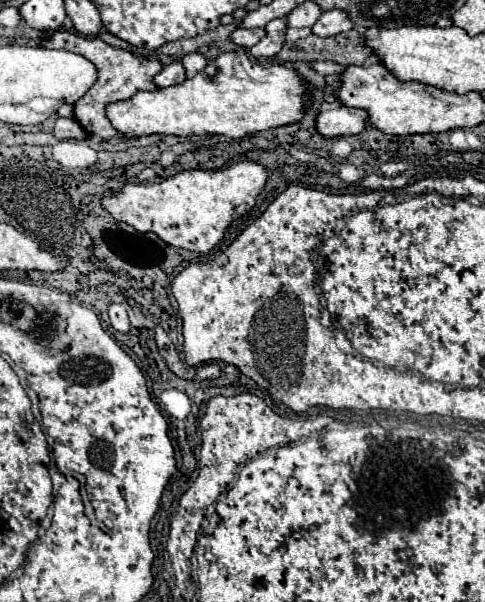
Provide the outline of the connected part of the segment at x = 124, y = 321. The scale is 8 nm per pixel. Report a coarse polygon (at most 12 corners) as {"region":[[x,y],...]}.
{"region":[[123,304],[109,307],[111,326],[129,332],[129,318]]}

